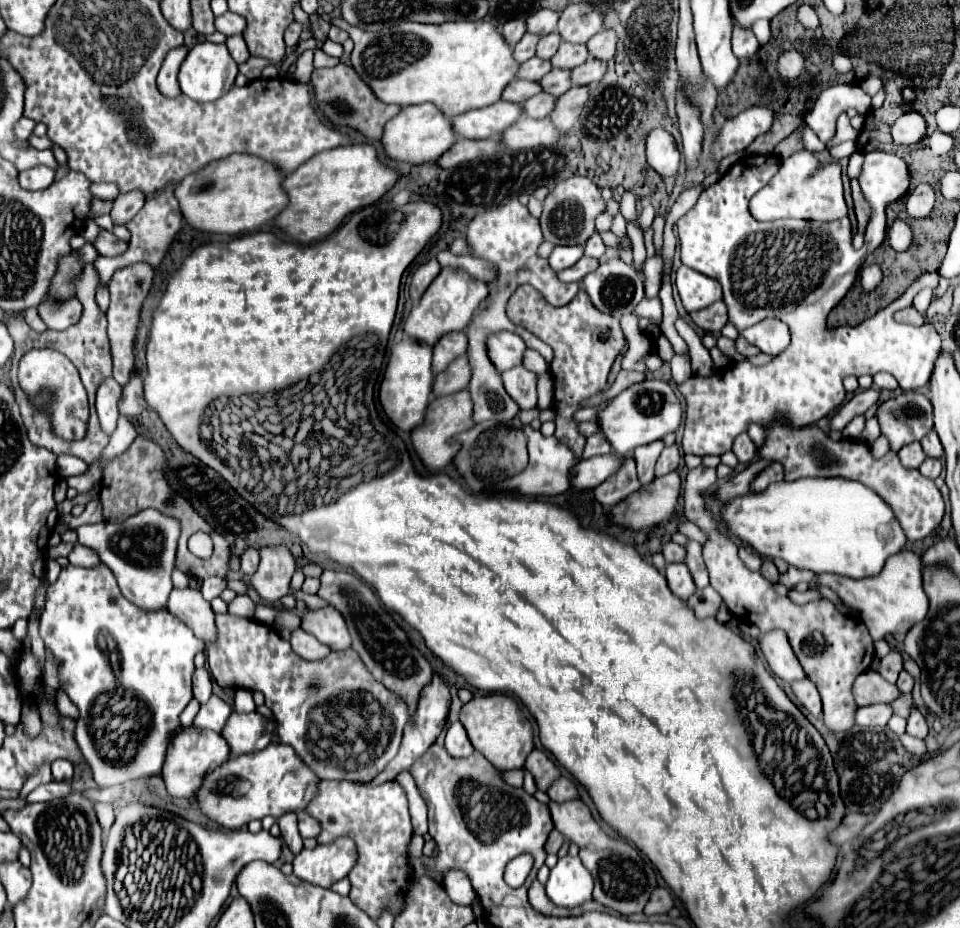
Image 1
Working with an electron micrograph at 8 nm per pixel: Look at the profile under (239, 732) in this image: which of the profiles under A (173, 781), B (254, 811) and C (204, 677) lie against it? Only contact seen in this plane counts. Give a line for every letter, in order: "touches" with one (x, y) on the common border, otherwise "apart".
A: touches (226, 742)
B: touches (252, 751)
C: apart

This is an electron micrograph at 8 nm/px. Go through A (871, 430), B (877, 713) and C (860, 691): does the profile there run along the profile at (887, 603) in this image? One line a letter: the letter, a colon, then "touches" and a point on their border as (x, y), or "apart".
A: apart
B: apart
C: apart

